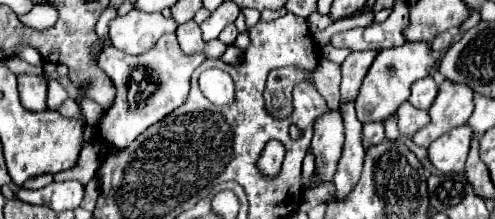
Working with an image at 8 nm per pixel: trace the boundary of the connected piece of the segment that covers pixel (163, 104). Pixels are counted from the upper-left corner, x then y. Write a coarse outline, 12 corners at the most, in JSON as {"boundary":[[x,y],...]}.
{"boundary":[[176,34],[140,56],[105,46],[116,84],[100,138],[126,148],[186,102],[206,58]]}

